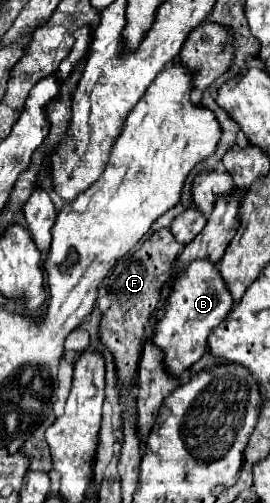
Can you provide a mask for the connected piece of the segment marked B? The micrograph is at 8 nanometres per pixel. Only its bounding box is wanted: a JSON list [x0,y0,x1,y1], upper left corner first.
[151,258,233,378]

